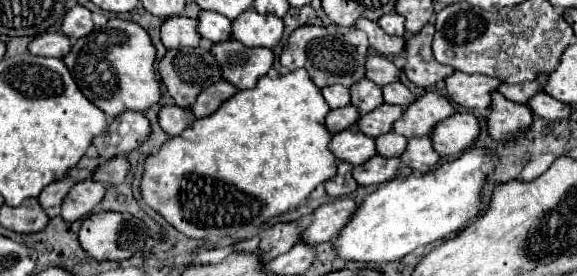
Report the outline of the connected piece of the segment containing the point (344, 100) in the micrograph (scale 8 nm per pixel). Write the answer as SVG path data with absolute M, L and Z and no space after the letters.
M329 85L329 87L323 87L321 89L325 101L329 103L331 109L337 109L337 107L347 107L351 103L351 93L349 93L349 87L343 87L343 85Z

